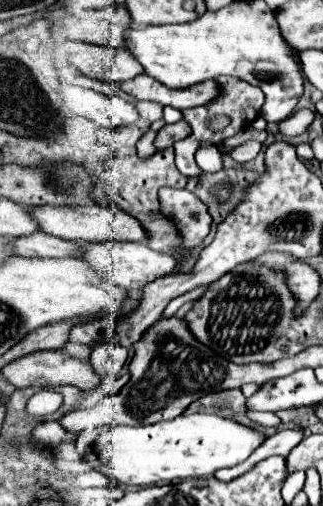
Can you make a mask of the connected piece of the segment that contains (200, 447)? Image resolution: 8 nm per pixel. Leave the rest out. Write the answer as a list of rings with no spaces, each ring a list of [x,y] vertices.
[[[208,393],[191,403],[180,417],[172,421],[140,427],[106,425],[96,429],[96,439],[88,447],[86,459],[94,465],[96,471],[106,473],[120,485],[144,487],[154,483],[184,481],[190,477],[210,477],[218,469],[234,467],[246,461],[268,437],[262,431],[236,423],[234,419],[218,417],[210,409],[204,411],[200,401],[206,399],[206,403],[212,403],[212,395],[214,393]]]

